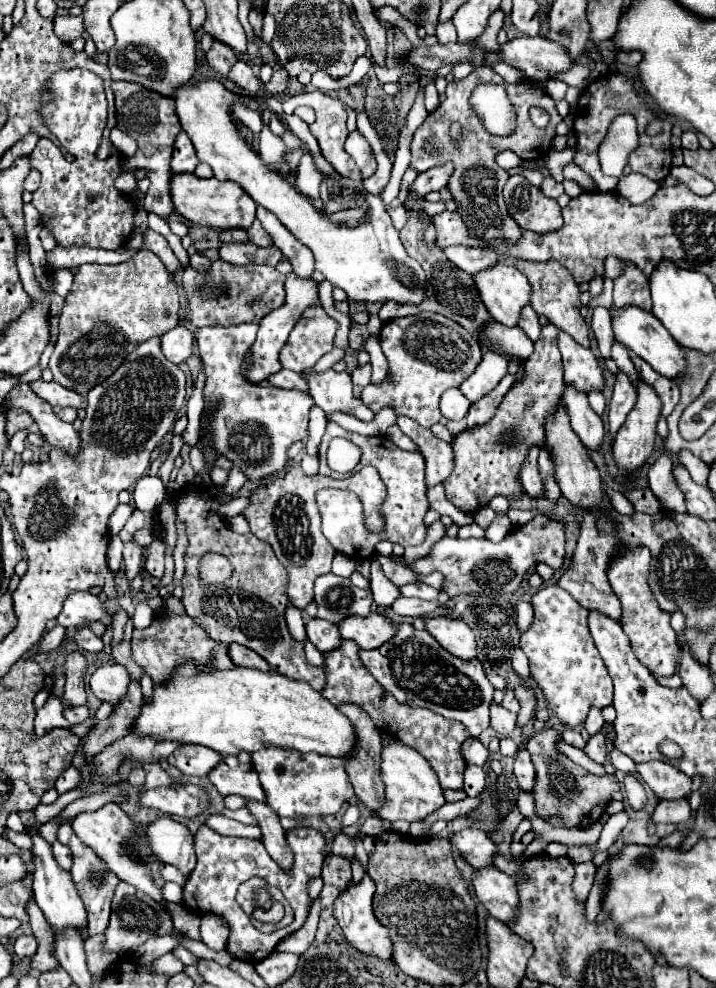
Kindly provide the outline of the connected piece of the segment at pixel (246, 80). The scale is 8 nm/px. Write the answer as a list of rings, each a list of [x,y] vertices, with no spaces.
[[[241,59],[231,67],[229,77],[231,77],[237,85],[241,85],[243,89],[247,89],[249,93],[257,93],[257,91],[261,91],[257,75],[255,75],[253,69],[251,69],[245,61],[241,61]]]

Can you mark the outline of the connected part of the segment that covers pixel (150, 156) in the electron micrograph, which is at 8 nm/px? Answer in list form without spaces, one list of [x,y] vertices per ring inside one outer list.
[[[115,81],[111,85],[111,89],[115,93],[117,127],[121,131],[125,131],[127,135],[131,135],[139,145],[137,153],[131,159],[125,159],[123,171],[131,169],[131,167],[147,169],[151,187],[145,195],[145,209],[153,211],[161,217],[169,217],[173,213],[173,203],[171,203],[171,195],[169,195],[169,177],[171,177],[169,159],[171,159],[171,151],[173,151],[173,141],[181,131],[181,123],[175,113],[175,103],[171,97],[165,97],[161,93],[155,93],[151,89],[145,89],[137,83],[129,83],[129,81]]]

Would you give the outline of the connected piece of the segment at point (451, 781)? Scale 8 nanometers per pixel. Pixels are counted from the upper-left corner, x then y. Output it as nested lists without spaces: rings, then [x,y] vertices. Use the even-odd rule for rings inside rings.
[[[343,641],[341,647],[323,653],[325,687],[321,689],[321,695],[333,705],[339,705],[341,701],[361,705],[371,715],[375,727],[381,733],[393,735],[395,739],[411,745],[415,751],[419,751],[427,759],[431,769],[437,773],[443,789],[463,789],[465,761],[461,757],[459,745],[467,739],[467,731],[463,731],[463,727],[459,727],[457,723],[447,723],[447,719],[433,713],[431,709],[407,707],[397,703],[393,695],[387,695],[387,691],[383,691],[379,683],[375,683],[371,673],[359,663],[357,653],[359,653],[359,647],[357,643],[351,643],[351,641]]]

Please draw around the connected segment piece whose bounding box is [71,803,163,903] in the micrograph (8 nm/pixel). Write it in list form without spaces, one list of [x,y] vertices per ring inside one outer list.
[[[107,803],[107,805],[103,805],[103,807],[97,809],[97,811],[83,811],[83,813],[75,815],[75,817],[71,819],[71,827],[73,827],[75,835],[77,835],[87,847],[91,847],[91,849],[99,855],[99,859],[103,859],[103,861],[107,863],[107,867],[109,867],[121,881],[135,885],[139,891],[147,893],[149,897],[155,897],[159,903],[163,901],[161,889],[153,883],[149,871],[147,871],[143,865],[133,865],[131,857],[127,857],[125,851],[123,851],[125,837],[131,835],[131,831],[135,829],[135,823],[133,823],[115,803]]]

